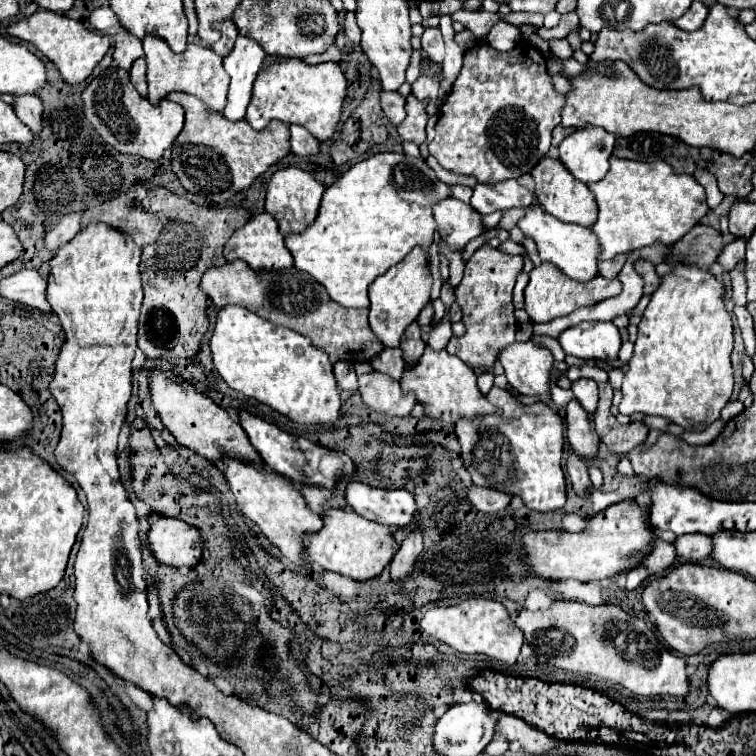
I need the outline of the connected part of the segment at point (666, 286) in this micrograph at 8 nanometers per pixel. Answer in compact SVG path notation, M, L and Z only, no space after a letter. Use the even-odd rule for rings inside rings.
M677 263L671 273L661 277L661 285L641 315L633 357L621 385L621 415L661 415L687 431L703 431L719 419L733 391L729 361L733 315L725 309L723 295L723 283L697 265Z

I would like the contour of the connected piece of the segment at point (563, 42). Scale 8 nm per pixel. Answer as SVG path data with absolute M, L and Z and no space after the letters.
M566 38L550 40L549 44L551 52L557 57L569 59L573 56L573 50Z

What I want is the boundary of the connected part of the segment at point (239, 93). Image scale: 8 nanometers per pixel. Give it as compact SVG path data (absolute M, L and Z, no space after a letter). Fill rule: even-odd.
M237 35L233 49L229 51L229 55L223 57L223 67L231 77L227 105L223 109L223 115L227 119L237 121L245 117L245 109L251 97L251 85L265 57L267 53L261 49L261 45L245 35Z

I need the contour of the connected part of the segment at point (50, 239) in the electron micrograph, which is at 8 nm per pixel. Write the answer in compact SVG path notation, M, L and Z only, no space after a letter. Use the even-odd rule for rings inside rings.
M75 211L75 213L63 215L61 221L47 233L45 247L49 251L55 251L59 245L71 241L75 237L75 233L81 229L81 217L83 217L83 211Z

